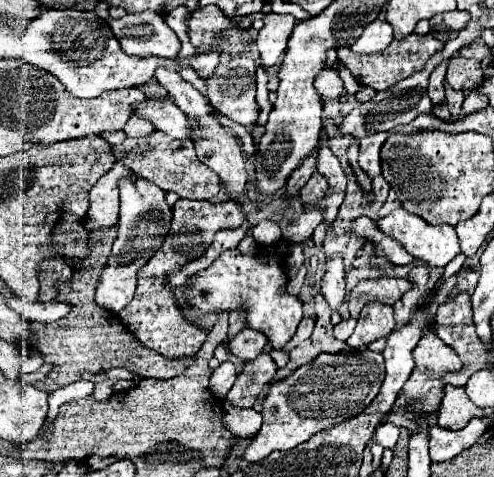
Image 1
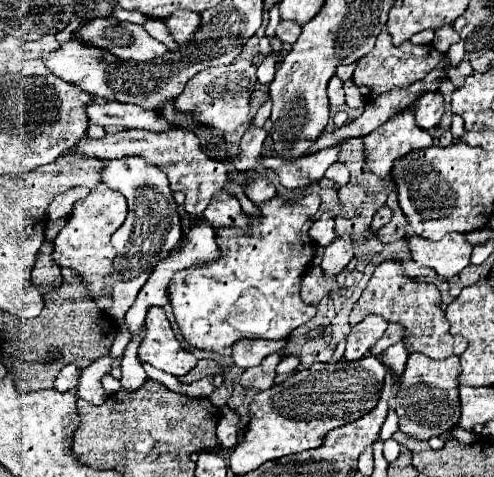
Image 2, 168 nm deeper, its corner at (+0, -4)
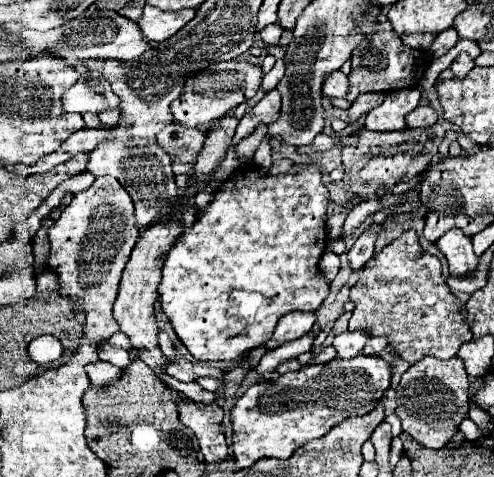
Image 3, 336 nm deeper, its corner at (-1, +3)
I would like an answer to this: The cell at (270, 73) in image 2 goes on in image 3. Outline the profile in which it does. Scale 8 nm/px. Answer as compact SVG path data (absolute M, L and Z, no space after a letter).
M274 88L274 90L266 92L264 98L244 114L244 118L240 120L240 124L236 128L234 144L238 144L244 136L248 136L260 122L270 124L270 122L278 120L278 112L280 112L280 92Z

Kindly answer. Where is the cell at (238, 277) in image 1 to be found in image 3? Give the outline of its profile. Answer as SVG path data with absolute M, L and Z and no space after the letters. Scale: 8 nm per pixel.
M250 164L250 166L240 166L238 170L234 170L230 174L230 178L224 180L222 188L216 190L214 200L206 208L198 210L198 218L196 218L194 226L188 228L180 236L180 240L170 248L168 258L162 266L162 282L158 286L158 294L160 294L164 314L172 322L172 326L174 326L178 338L182 340L182 344L190 350L190 354L196 360L234 360L242 352L248 352L252 348L262 346L272 336L278 320L284 314L318 310L318 306L322 304L322 300L328 294L328 282L316 276L318 274L318 262L320 262L320 258L326 250L326 240L328 240L326 224L322 220L322 216L326 214L326 208L328 208L328 188L322 184L320 168L308 166L308 168L302 168L302 170L294 170L294 172L288 172L288 174L276 174L274 176L274 174L262 174L256 164Z

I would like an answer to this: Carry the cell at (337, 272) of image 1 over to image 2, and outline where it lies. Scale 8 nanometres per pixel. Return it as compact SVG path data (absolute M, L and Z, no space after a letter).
M341 235L341 237L335 237L327 247L323 247L321 267L327 277L335 277L345 269L345 265L351 259L353 259L351 235Z

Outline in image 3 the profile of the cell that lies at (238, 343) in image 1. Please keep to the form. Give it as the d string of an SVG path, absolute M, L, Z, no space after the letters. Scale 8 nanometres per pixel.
M290 312L290 314L282 316L282 320L278 322L272 338L264 346L268 350L272 350L272 348L282 346L284 342L296 340L296 338L308 334L312 330L314 322L316 322L314 312Z

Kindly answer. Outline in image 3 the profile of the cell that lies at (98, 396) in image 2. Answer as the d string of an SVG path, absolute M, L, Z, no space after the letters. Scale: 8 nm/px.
M160 331L158 333L158 337L159 337L159 346L163 354L167 358L170 358L170 360L176 360L176 354L174 351L174 347L172 345L172 342L169 339L169 336L165 332Z

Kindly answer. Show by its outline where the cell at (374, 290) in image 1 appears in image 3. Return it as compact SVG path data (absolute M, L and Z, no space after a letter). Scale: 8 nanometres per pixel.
M414 230L404 232L400 238L382 248L380 254L372 256L364 266L364 274L350 288L350 300L356 304L348 330L368 330L372 336L388 336L394 350L410 364L422 356L436 356L440 360L456 356L464 342L472 340L472 332L466 324L466 316L460 312L460 300L448 290L440 270L440 260L432 254L422 252Z

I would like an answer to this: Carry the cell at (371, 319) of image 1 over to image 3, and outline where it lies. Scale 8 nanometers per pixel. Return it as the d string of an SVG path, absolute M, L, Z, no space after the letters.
M366 330L344 332L344 334L338 334L332 344L338 352L338 358L354 358L354 356L362 354L362 348L368 342L368 338L370 338L370 334Z

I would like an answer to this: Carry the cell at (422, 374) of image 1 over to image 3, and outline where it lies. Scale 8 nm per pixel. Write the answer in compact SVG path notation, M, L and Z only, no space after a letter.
M426 356L418 360L402 374L396 388L396 398L396 416L402 422L402 430L426 448L444 448L458 432L458 426L468 416L470 408L470 382L464 370L464 362L458 356L448 360Z

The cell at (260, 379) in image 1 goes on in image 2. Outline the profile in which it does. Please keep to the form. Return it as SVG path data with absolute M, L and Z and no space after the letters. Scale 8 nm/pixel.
M273 353L269 357L265 357L261 361L261 365L253 367L253 369L245 369L241 375L241 385L245 389L269 389L273 385L275 379L275 367L279 365L279 361L283 359L281 353Z

